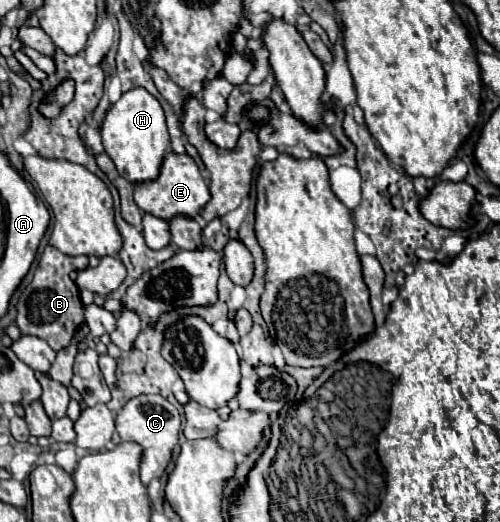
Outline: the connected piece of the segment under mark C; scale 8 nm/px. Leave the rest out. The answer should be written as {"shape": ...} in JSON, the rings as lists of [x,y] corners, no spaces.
{"shape":[[[142,394],[138,398],[132,398],[122,412],[116,416],[116,432],[122,440],[136,442],[144,448],[142,468],[140,476],[142,482],[148,486],[154,478],[160,478],[166,470],[166,466],[172,460],[172,450],[178,444],[178,432],[180,432],[180,412],[162,396],[150,396]]]}

